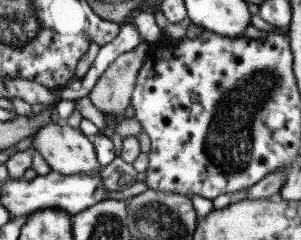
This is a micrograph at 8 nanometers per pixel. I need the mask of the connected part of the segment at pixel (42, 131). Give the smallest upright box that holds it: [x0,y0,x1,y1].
[33,121,99,176]

